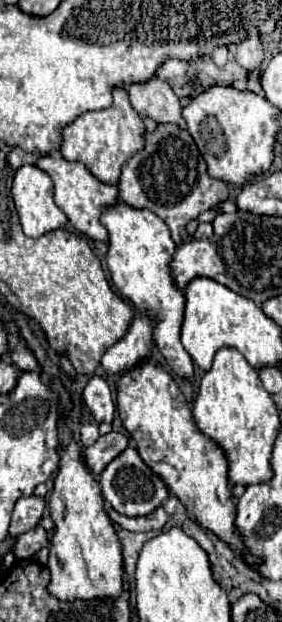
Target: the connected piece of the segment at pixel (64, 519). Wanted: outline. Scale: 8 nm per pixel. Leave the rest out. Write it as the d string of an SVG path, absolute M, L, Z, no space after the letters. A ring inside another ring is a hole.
M60 422L60 472L54 480L54 490L50 494L50 512L56 522L56 532L52 538L50 546L50 556L48 556L48 568L50 568L50 586L48 590L58 598L58 600L76 600L76 598L96 598L96 596L120 596L122 594L122 578L124 578L124 568L122 568L122 548L120 540L116 536L116 530L110 522L110 518L104 512L104 498L100 484L94 480L90 468L84 464L78 444L72 440L70 428Z

